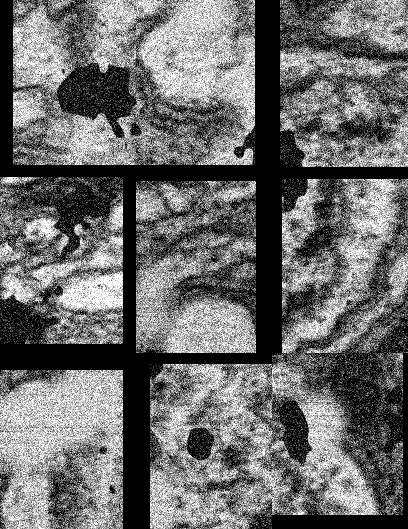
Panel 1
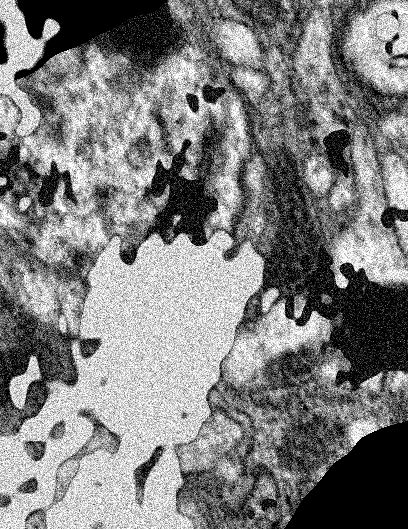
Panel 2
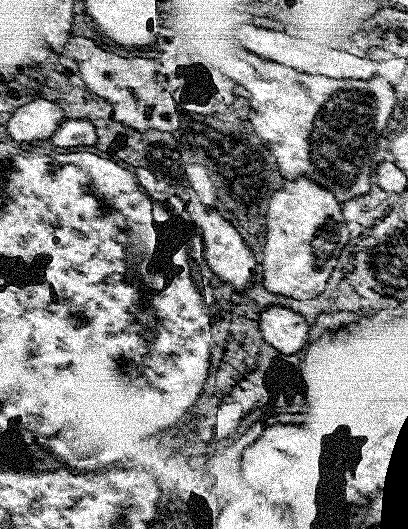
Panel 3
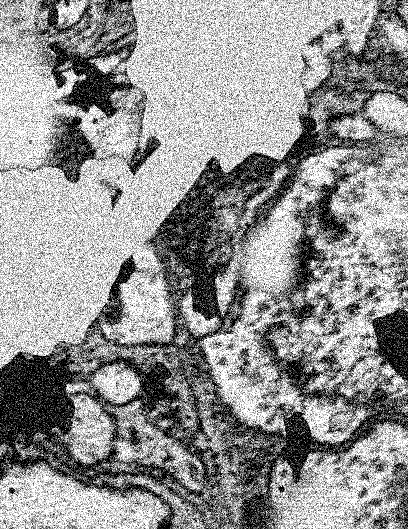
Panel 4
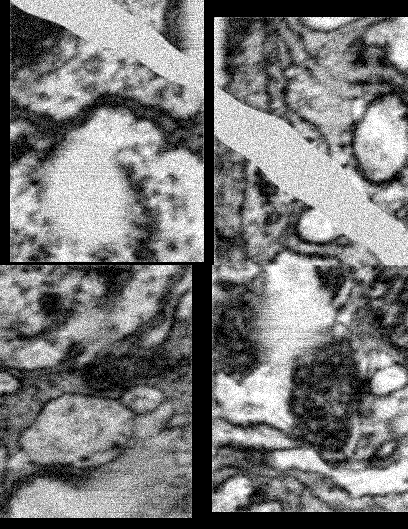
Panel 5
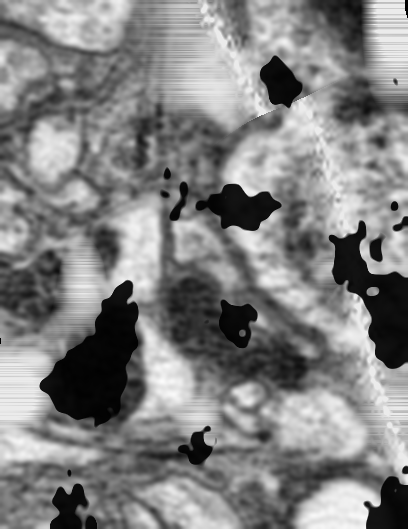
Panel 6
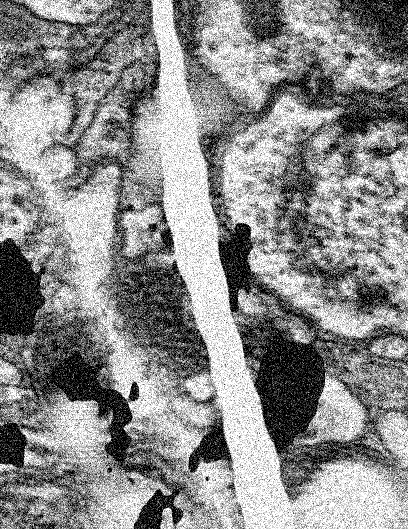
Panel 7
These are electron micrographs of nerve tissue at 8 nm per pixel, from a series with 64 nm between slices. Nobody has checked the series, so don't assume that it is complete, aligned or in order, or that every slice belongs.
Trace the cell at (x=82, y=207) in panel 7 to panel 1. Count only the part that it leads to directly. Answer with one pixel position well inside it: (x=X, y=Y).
(x=39, y=511)

